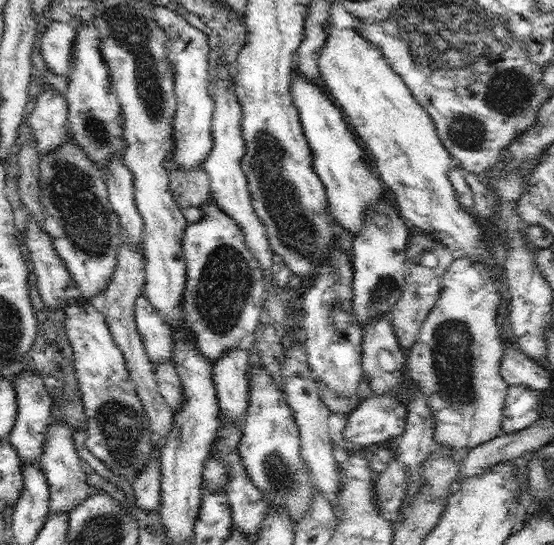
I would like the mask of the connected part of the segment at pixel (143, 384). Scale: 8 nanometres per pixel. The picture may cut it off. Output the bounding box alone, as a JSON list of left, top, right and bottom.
[93,241,173,448]

